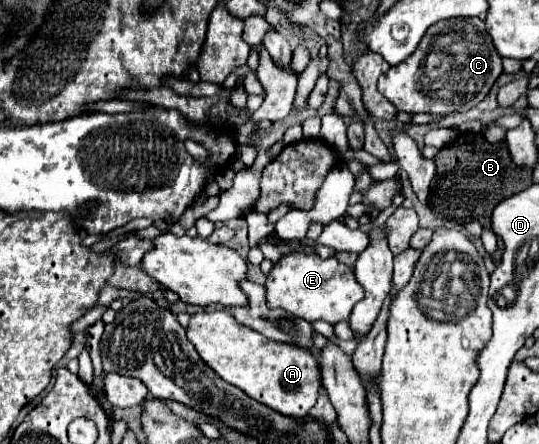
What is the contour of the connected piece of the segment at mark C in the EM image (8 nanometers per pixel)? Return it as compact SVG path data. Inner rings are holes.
M479 18L447 20L431 26L431 30L427 30L419 42L415 54L405 58L399 66L389 68L379 78L379 92L401 112L449 116L475 108L489 94L501 72L501 56L497 54L491 36ZM433 36L437 36L441 42L431 42ZM431 52L439 52L439 56L431 56Z

